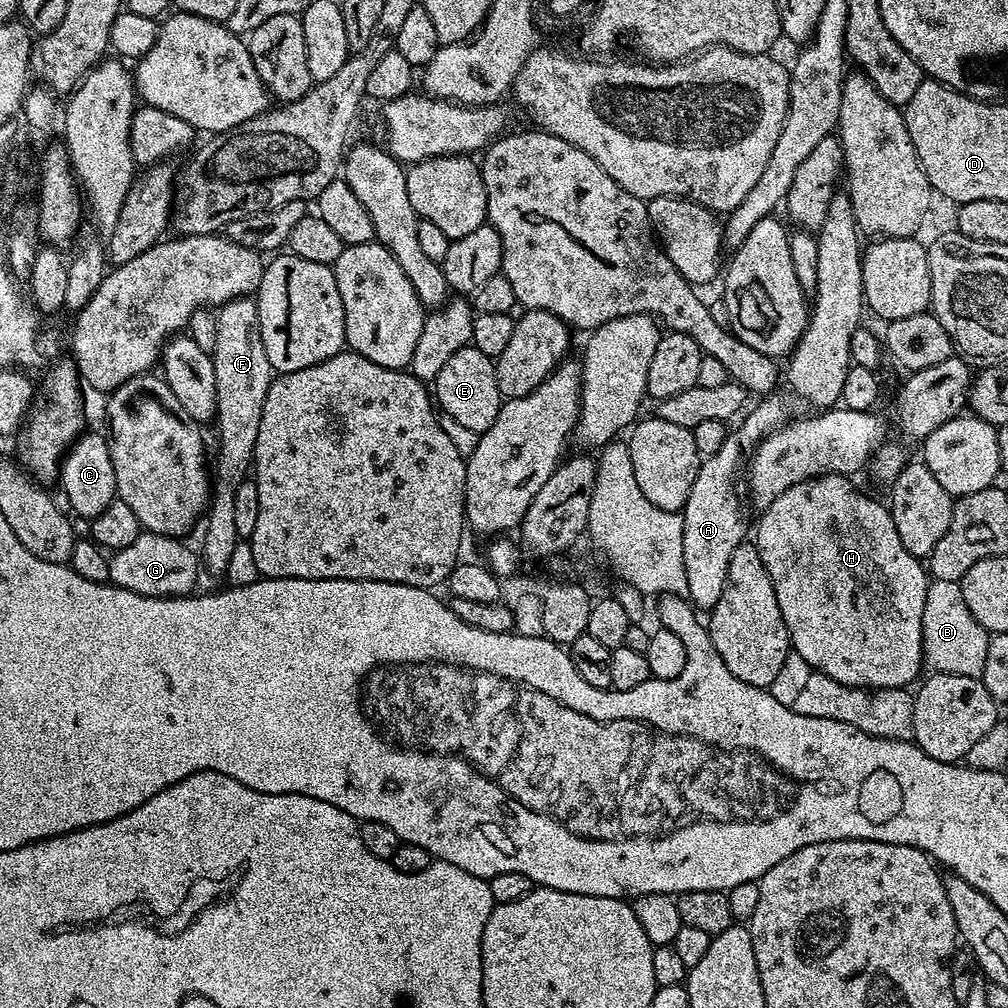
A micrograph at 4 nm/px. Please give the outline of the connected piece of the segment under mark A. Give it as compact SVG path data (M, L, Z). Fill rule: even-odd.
M769 394L755 402L757 404L747 409L746 415L739 421L741 424L728 435L726 442L722 442L721 448L701 459L694 486L690 486L690 498L686 498L686 506L682 509L682 554L687 597L692 606L702 612L711 611L721 598L730 557L747 537L744 522L746 500L742 495L742 469L746 464L746 454L786 420L784 400L780 394Z

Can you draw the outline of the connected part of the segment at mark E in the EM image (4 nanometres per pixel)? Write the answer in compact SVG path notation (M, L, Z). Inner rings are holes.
M471 346L458 350L458 354L453 354L446 366L442 366L434 381L434 400L443 415L454 418L454 422L466 426L466 430L474 430L477 434L490 430L502 403L495 359Z

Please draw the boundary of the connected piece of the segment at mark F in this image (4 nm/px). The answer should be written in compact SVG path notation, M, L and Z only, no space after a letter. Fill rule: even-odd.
M241 298L239 300L230 300L227 304L219 305L216 312L216 325L218 326L218 342L214 342L214 350L211 352L212 361L214 362L214 382L216 383L216 414L214 417L214 425L220 431L220 449L216 452L216 464L214 460L214 483L210 488L210 503L206 509L206 521L208 520L208 529L204 532L204 556L202 552L202 564L205 569L208 568L212 572L227 573L228 563L230 562L230 554L234 554L234 546L241 543L242 537L238 534L238 530L234 530L234 494L238 490L238 486L244 480L249 479L250 473L253 471L252 455L254 454L254 446L258 442L258 422L262 422L262 406L266 402L266 394L270 390L274 379L274 373L270 366L270 358L266 358L266 346L262 346L262 330L258 322L258 310L256 309L255 299Z

